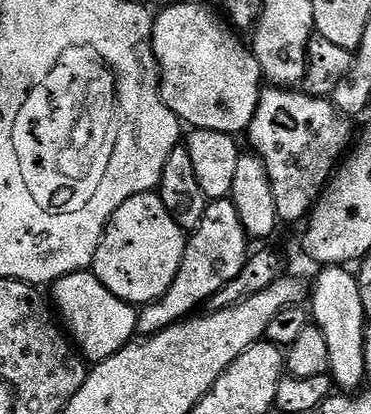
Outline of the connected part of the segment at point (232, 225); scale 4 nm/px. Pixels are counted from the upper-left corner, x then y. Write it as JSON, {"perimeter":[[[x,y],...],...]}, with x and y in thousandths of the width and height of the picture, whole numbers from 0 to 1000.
{"perimeter":[[[582,481],[555,493],[550,534],[509,570],[496,630],[474,659],[474,679],[418,732],[396,732],[372,751],[369,807],[383,814],[426,809],[442,795],[488,780],[536,749],[534,739],[563,734],[574,717],[647,650],[658,650],[668,623],[668,570],[658,543],[647,543],[647,514],[636,514],[628,481]]]}

